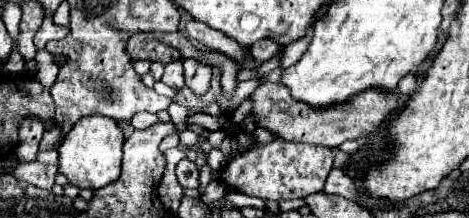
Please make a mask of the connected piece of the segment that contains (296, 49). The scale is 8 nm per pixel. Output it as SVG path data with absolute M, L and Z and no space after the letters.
M314 23L306 29L306 35L302 37L302 39L296 39L294 43L290 43L288 47L286 47L286 51L284 51L284 55L282 55L282 67L284 69L288 69L292 63L296 63L304 53L306 53L306 49L308 49L308 43L312 41L312 31L314 29Z

